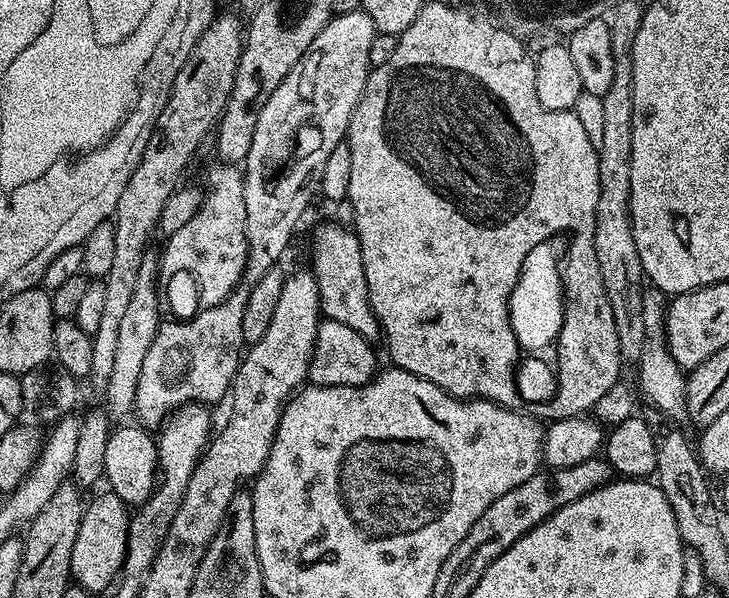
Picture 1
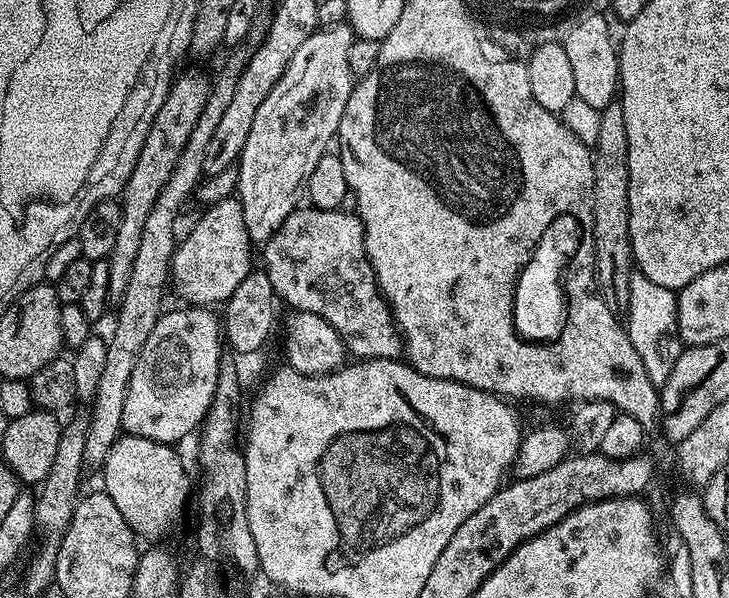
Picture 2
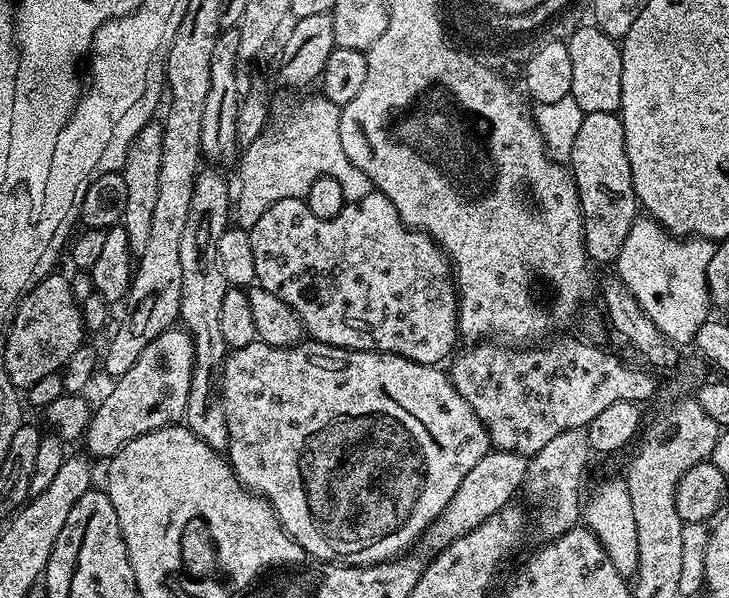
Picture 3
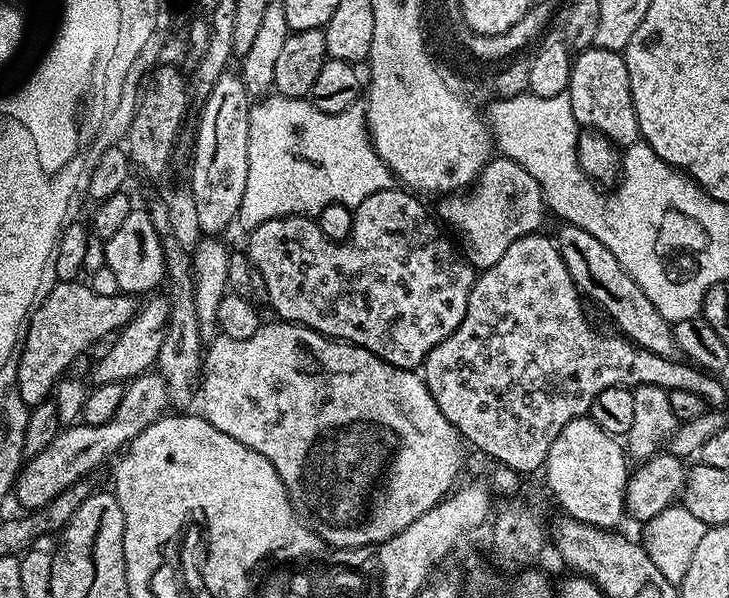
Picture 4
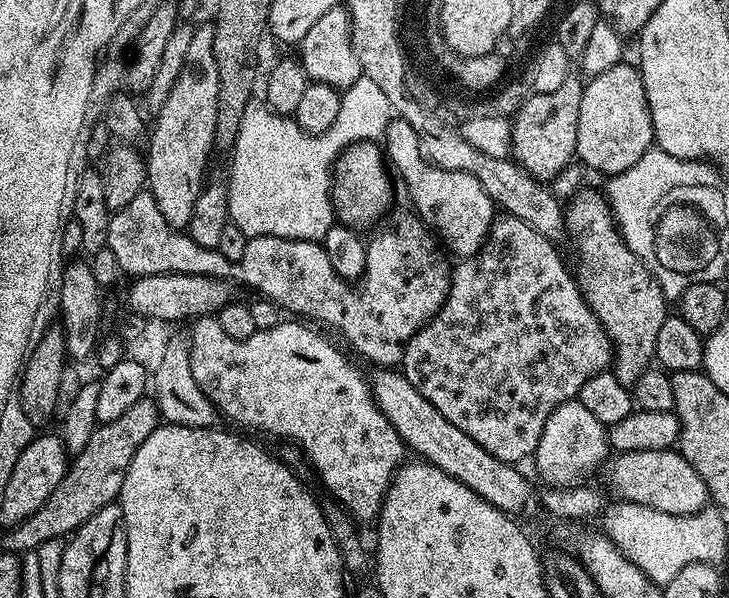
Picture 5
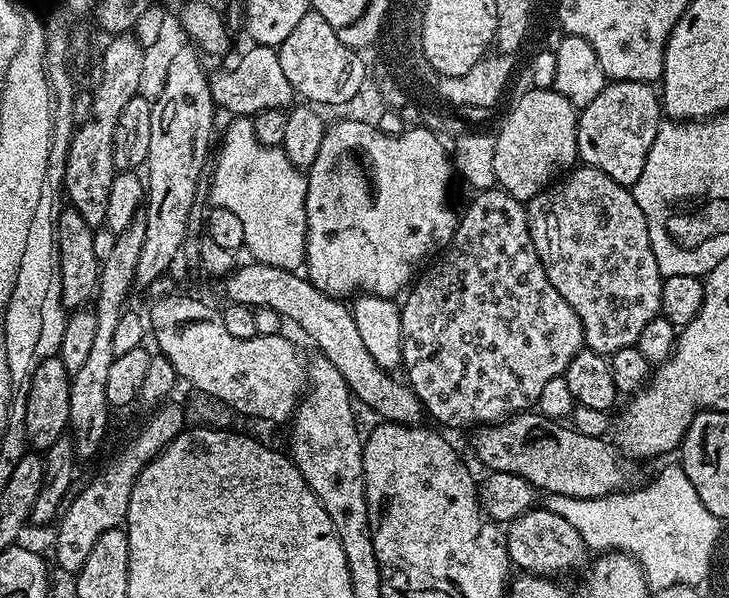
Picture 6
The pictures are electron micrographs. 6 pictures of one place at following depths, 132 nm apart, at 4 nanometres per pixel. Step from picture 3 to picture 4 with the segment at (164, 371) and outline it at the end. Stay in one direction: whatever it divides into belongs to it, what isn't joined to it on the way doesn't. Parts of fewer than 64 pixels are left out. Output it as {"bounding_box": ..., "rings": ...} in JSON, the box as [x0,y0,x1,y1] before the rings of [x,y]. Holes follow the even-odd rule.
{"bounding_box":[14,374,169,509],"rings":[[[145,374],[136,377],[127,385],[122,398],[122,406],[118,406],[110,422],[102,426],[76,422],[71,427],[65,427],[54,438],[54,442],[46,446],[46,450],[31,457],[16,475],[14,497],[16,496],[17,502],[24,507],[21,509],[44,508],[55,496],[65,492],[71,484],[81,483],[88,478],[84,476],[90,475],[99,464],[106,460],[111,461],[117,453],[128,447],[135,436],[142,434],[146,426],[150,426],[165,415],[167,408],[164,407],[169,407],[169,404],[167,384],[163,378],[159,374]]]}

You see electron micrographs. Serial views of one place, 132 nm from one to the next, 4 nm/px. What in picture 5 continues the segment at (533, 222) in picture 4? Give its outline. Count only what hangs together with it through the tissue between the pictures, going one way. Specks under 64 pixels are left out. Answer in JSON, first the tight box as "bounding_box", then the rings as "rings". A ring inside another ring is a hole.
{"bounding_box":[382,118,498,257],"rings":[[[392,118],[389,121],[382,139],[382,148],[386,153],[387,163],[395,173],[397,170],[408,187],[408,196],[413,204],[411,207],[432,229],[441,245],[453,257],[473,256],[484,245],[484,239],[488,237],[488,231],[498,212],[490,194],[482,190],[482,182],[474,178],[474,174],[442,170],[437,164],[431,164],[420,147],[414,126],[410,126],[410,122],[405,120]]]}

